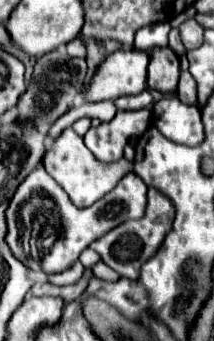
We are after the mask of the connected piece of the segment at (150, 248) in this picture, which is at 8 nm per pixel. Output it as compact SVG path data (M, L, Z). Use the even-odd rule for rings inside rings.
M150 187L148 189L146 215L142 219L138 219L138 221L126 221L126 223L114 227L106 235L102 235L94 243L90 243L90 249L94 249L108 267L116 269L122 277L128 277L128 279L134 281L140 275L142 263L146 259L150 259L158 251L164 235L172 227L172 221L174 221L174 203L170 203L170 199L166 199L164 195L160 195L160 191L154 191Z

